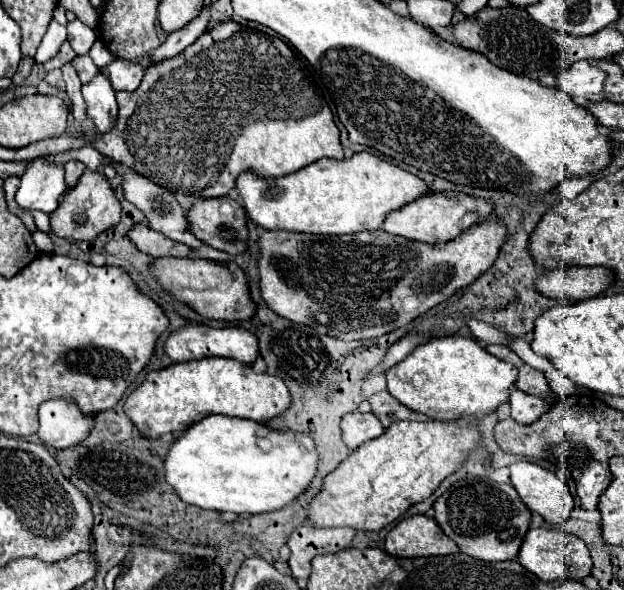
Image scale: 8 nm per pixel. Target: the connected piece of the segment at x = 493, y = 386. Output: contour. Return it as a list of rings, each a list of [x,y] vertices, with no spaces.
[[[460,334],[432,338],[412,350],[402,362],[388,372],[388,392],[406,408],[422,412],[436,420],[452,420],[458,416],[480,416],[494,412],[508,400],[510,386],[516,382],[518,370],[504,360],[488,354],[474,338]]]

